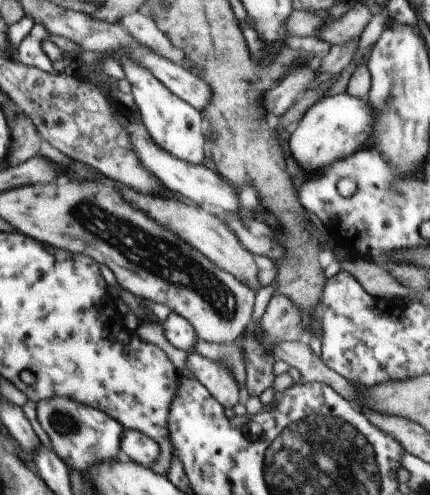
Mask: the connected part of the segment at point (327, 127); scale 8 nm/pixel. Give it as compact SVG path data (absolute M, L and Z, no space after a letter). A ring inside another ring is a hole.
M341 93L319 99L310 107L290 136L289 148L305 172L319 171L348 159L368 144L371 132L370 105L360 98Z

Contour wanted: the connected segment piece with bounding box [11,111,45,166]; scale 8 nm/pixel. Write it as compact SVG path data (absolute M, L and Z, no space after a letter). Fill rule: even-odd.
M21 111L18 114L13 122L13 130L15 130L15 154L11 154L11 166L27 162L31 156L39 156L40 142L45 142L45 139L27 113Z

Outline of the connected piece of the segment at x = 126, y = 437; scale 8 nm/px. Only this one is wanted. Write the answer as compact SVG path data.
M126 429L122 438L123 456L148 467L162 453L160 444L143 431Z

